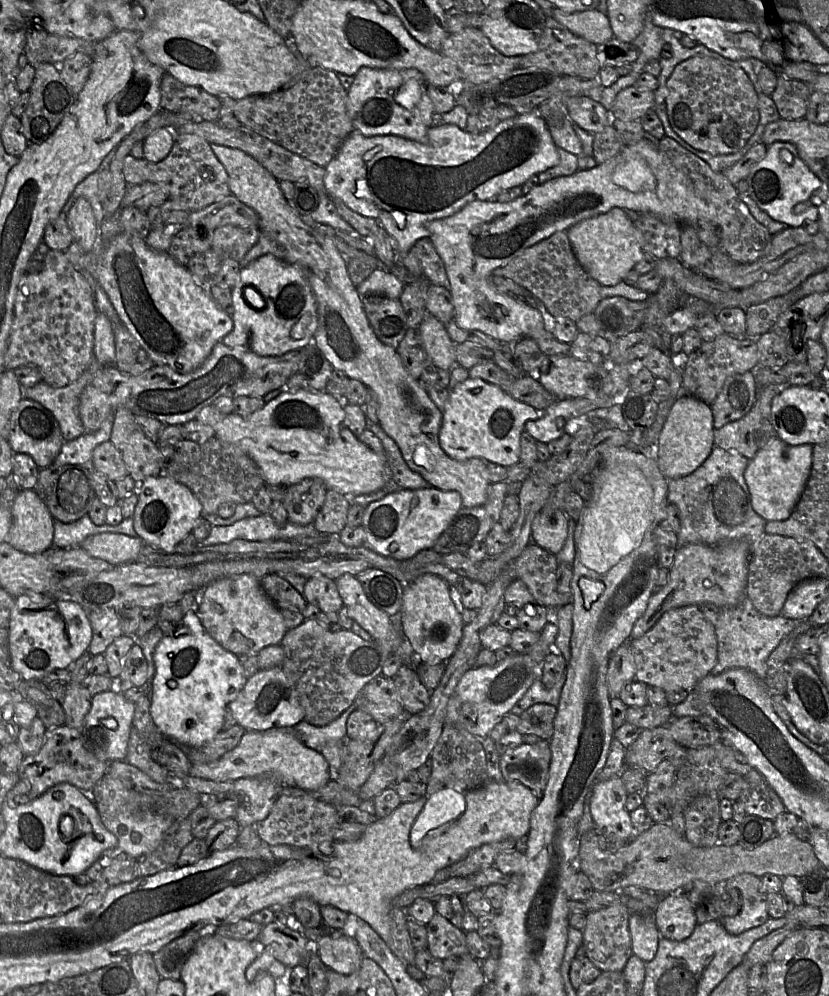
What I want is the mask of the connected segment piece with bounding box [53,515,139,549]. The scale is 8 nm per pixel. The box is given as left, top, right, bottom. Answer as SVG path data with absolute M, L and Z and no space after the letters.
M85 515L81 519L71 523L54 520L53 526L53 547L62 549L79 547L86 538L99 533L118 533L139 538L133 528L132 518L123 519L123 521L116 526L107 524L97 526L91 521L88 515Z

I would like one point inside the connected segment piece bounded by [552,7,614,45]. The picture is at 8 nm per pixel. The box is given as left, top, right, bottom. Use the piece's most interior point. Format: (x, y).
(594, 26)

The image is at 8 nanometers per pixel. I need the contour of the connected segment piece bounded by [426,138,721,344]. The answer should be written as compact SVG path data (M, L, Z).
M643 138L591 169L538 184L511 202L501 203L496 199L474 201L451 216L429 221L426 226L431 232L430 238L449 278L456 324L508 344L521 338L537 337L544 330L553 332L555 318L524 301L500 293L491 286L490 277L495 269L506 266L524 250L555 232L567 231L573 225L612 208L650 213L679 225L692 225L703 243L711 249L721 249L719 232L707 203L696 195L659 149Z

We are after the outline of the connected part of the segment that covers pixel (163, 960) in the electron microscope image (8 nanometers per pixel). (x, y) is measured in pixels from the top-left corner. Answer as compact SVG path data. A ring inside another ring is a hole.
M193 931L173 940L153 954L157 972L161 978L181 980L183 965L193 952L203 932Z

